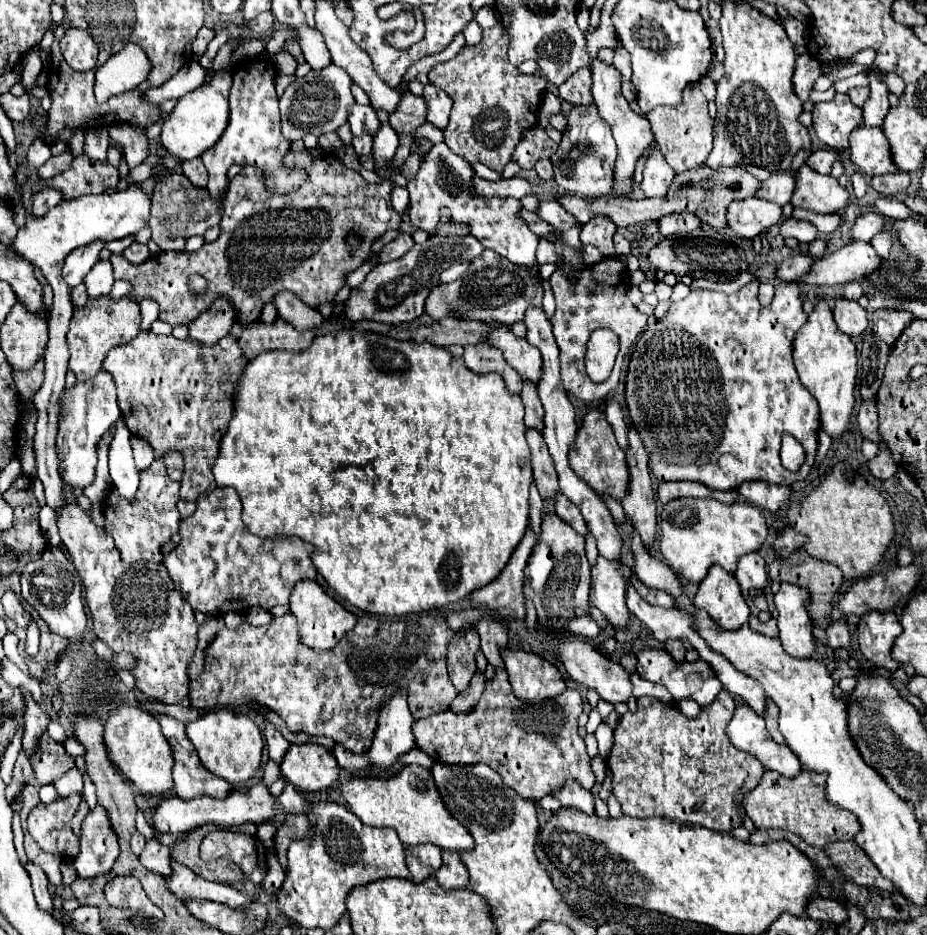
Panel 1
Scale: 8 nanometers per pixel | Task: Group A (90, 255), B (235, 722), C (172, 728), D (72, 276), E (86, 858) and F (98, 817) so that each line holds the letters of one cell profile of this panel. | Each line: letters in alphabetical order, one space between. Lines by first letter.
A D
B
C
E F

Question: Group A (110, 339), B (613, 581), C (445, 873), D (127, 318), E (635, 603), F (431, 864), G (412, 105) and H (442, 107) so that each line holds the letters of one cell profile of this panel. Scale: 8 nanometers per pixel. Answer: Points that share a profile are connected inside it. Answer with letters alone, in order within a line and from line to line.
A D
B
C
E
F
G
H

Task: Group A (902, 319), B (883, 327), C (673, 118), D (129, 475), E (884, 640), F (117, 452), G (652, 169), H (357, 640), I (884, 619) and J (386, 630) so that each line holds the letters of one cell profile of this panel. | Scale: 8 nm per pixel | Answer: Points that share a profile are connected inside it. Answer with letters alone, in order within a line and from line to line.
A B
C
D F
E I
G
H J

